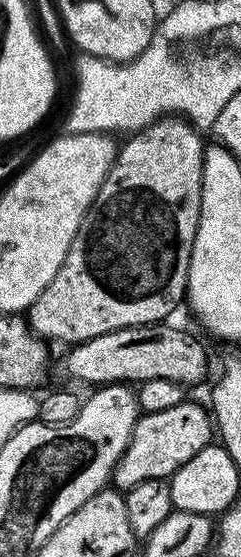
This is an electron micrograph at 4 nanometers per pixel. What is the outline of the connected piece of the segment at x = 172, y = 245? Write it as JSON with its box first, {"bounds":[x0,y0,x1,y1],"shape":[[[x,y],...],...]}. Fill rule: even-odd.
{"bounds":[27,116,206,344],"shape":[[[166,116],[158,119],[151,126],[138,130],[132,135],[129,143],[122,145],[117,161],[114,162],[109,174],[101,185],[100,192],[93,202],[93,207],[81,223],[81,230],[75,236],[71,248],[67,252],[65,262],[59,268],[59,272],[53,277],[53,283],[33,301],[33,305],[27,311],[27,323],[29,329],[42,340],[54,338],[57,342],[69,342],[76,344],[86,342],[95,336],[103,336],[107,332],[115,332],[132,326],[152,326],[166,321],[165,318],[177,305],[182,305],[186,297],[186,282],[188,280],[188,266],[191,260],[192,246],[195,244],[197,225],[200,222],[201,185],[203,184],[204,152],[206,143],[201,142],[198,127],[181,116]]]}

